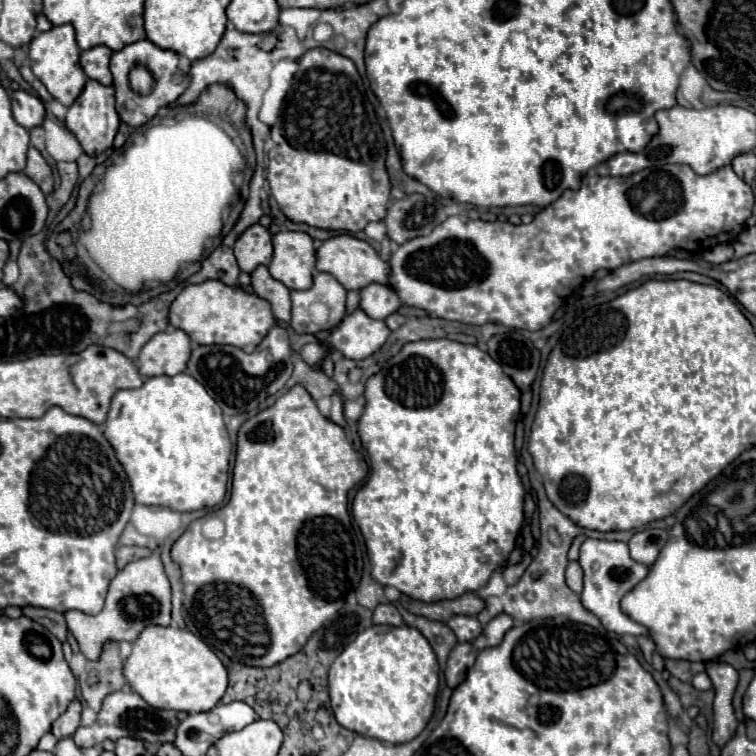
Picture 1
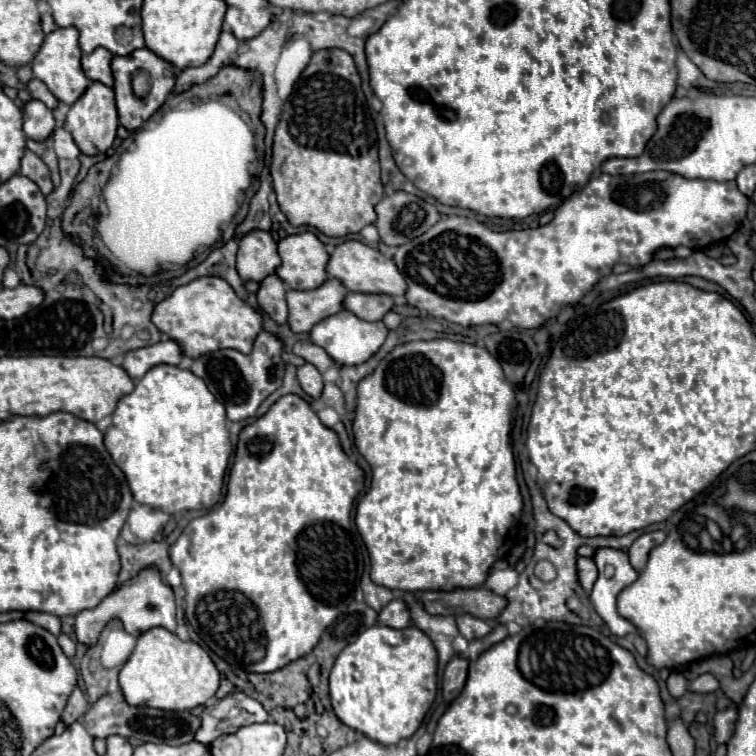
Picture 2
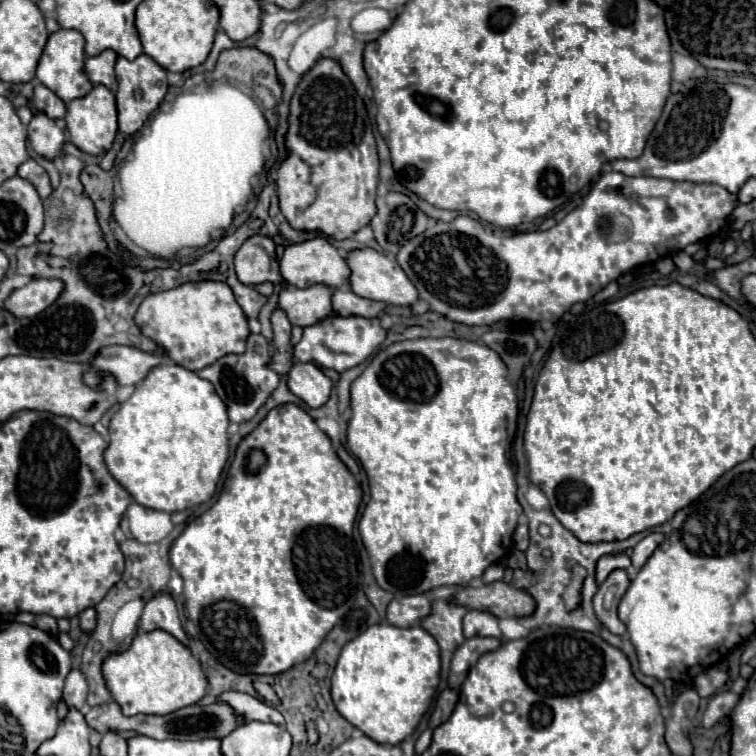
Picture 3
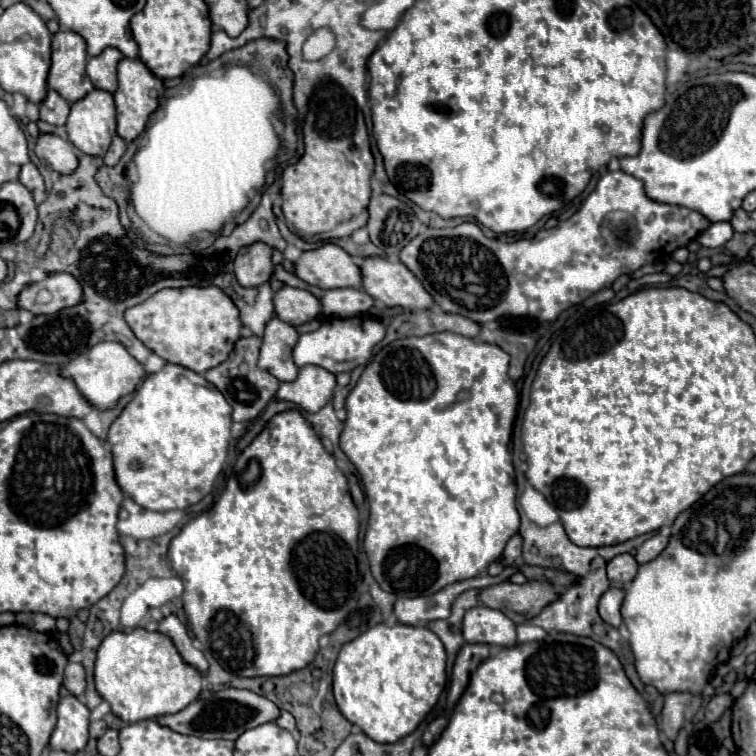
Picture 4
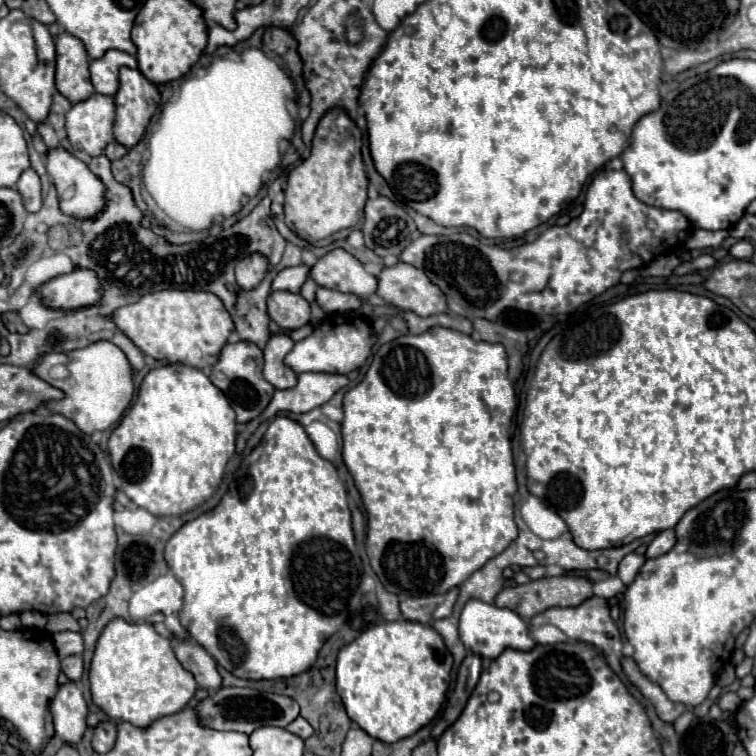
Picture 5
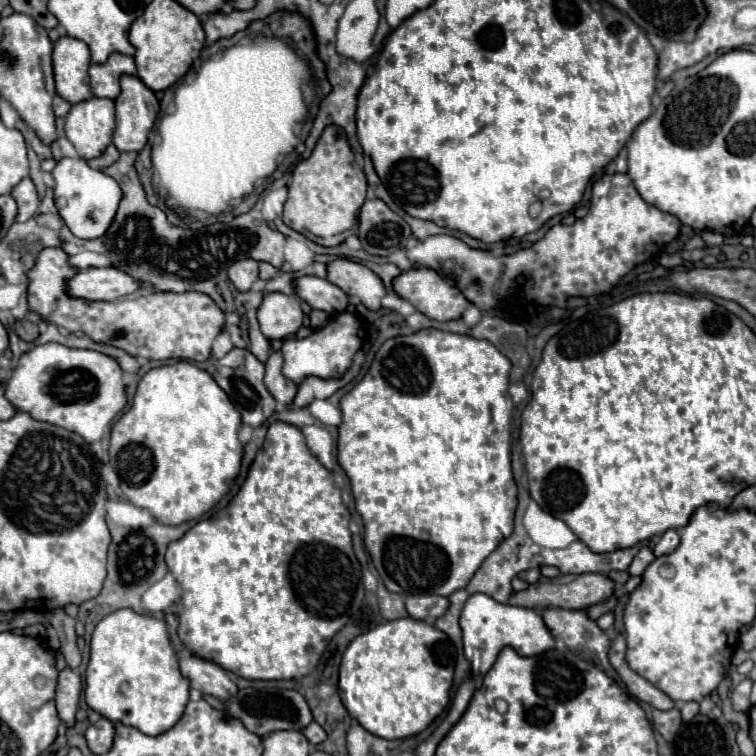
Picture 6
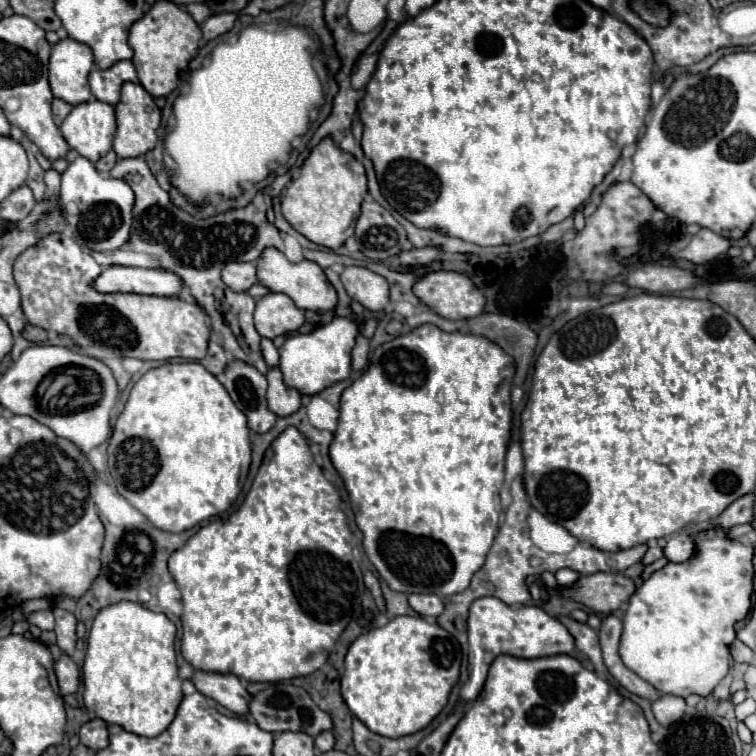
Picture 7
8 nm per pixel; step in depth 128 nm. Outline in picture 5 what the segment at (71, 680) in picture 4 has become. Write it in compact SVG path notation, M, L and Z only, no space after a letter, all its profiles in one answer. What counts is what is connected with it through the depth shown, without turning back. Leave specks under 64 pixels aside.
M74 654L74 656L66 656L64 660L62 660L62 670L64 670L64 674L70 678L70 680L80 680L80 676L82 676L82 672L84 672L84 666L82 666L82 656L78 656L78 654Z

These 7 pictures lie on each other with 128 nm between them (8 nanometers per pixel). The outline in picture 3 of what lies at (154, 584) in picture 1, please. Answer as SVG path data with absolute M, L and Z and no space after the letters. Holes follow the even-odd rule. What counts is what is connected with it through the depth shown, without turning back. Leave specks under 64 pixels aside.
M158 594L158 596L154 596L152 600L146 602L144 612L140 616L140 622L138 622L138 628L146 630L146 632L158 630L158 628L166 630L178 642L188 646L188 636L182 630L182 624L180 624L180 618L178 618L178 610L176 610L176 604L174 604L170 594ZM86 608L82 614L80 614L80 628L84 632L92 632L92 628L96 626L96 610L94 608Z

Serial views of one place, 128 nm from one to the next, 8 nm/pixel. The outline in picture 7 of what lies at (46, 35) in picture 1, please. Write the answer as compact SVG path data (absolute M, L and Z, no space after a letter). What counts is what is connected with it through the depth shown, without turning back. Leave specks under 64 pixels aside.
M72 38L60 40L50 54L50 86L52 94L72 106L92 98L88 74L94 66L92 50Z

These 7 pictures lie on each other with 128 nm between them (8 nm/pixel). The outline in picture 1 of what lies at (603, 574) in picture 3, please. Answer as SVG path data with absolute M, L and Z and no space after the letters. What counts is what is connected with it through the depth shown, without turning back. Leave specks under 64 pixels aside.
M570 562L568 568L566 568L566 584L568 584L576 594L580 594L582 588L584 588L582 578L584 578L584 572L582 572L580 564L578 564L578 562Z

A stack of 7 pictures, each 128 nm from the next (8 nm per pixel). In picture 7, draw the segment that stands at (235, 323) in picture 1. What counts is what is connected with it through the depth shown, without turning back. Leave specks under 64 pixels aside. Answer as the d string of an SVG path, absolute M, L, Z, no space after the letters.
M52 232L44 236L38 244L26 248L14 262L14 280L22 294L22 312L26 320L44 330L66 334L76 340L82 354L94 358L138 358L138 360L170 360L188 358L202 360L206 356L210 328L204 310L198 304L188 304L180 298L142 294L102 294L94 290L94 280L98 278L102 266L86 254L72 236L66 232Z

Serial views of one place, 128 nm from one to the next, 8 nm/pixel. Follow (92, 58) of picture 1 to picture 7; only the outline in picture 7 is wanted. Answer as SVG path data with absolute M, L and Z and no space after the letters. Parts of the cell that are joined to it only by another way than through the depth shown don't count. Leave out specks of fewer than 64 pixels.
M130 60L116 62L108 70L92 70L90 72L90 90L96 100L106 104L116 104L120 100L120 88L124 82L138 82L136 68Z

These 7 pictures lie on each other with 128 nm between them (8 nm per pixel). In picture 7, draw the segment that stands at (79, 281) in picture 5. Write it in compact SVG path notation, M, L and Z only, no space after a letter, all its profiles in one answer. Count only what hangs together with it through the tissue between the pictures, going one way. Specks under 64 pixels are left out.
M110 266L98 278L94 288L98 292L134 292L154 296L178 296L184 288L182 278L166 270L146 270L128 266Z

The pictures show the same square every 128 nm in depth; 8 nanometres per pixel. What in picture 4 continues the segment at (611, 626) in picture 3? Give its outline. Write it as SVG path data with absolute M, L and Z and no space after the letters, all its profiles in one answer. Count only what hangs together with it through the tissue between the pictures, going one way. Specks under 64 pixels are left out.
M610 588L602 598L600 598L600 616L604 622L612 626L620 626L620 606L624 600L624 592L618 588Z

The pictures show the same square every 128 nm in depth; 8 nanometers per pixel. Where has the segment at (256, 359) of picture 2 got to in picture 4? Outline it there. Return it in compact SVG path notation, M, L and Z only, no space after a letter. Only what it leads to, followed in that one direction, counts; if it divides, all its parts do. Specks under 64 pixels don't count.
M258 336L240 338L234 344L234 350L232 350L232 354L228 356L226 362L222 362L216 368L210 368L208 372L204 372L204 378L210 384L214 384L224 394L228 404L234 408L234 414L232 414L234 422L250 422L252 418L256 418L266 408L266 404L276 394L278 380L274 376L268 376L268 372L260 372L260 368L256 366L258 354L260 354L260 344L262 344L262 340Z

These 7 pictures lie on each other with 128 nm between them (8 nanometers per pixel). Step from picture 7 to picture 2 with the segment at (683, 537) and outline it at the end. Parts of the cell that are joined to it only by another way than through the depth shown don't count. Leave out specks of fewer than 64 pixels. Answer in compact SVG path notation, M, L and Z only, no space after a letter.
M656 530L656 532L646 532L642 534L638 540L634 540L634 544L630 546L630 564L634 566L636 572L642 572L644 570L644 564L648 560L648 552L656 546L656 544L662 544L666 538L666 534L662 530Z

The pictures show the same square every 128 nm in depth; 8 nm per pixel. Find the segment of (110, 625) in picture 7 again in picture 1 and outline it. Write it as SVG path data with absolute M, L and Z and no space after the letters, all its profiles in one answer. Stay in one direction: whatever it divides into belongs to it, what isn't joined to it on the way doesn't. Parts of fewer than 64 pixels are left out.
M148 626L132 644L132 656L124 662L128 686L152 708L176 712L208 712L224 696L228 672L218 656L192 632L180 628Z

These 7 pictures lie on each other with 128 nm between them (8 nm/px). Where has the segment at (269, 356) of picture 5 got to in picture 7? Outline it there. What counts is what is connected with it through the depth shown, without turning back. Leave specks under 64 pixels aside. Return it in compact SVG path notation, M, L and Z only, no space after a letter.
M272 368L268 374L268 410L276 416L290 416L300 408L300 392L296 388L288 388L280 376L278 368Z

